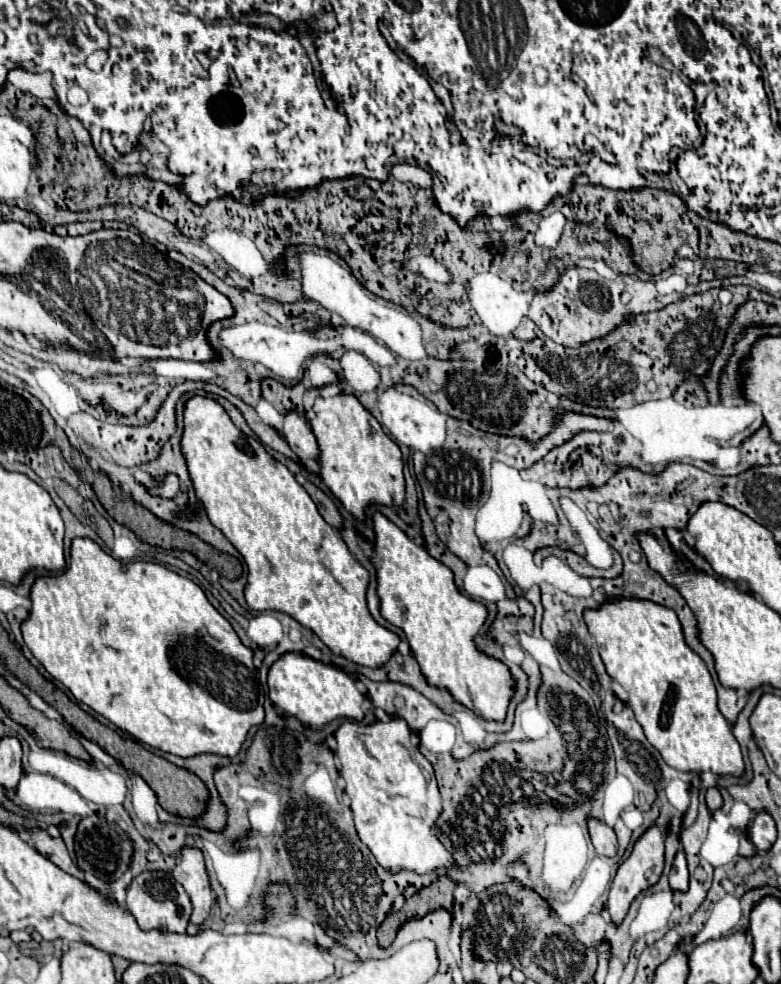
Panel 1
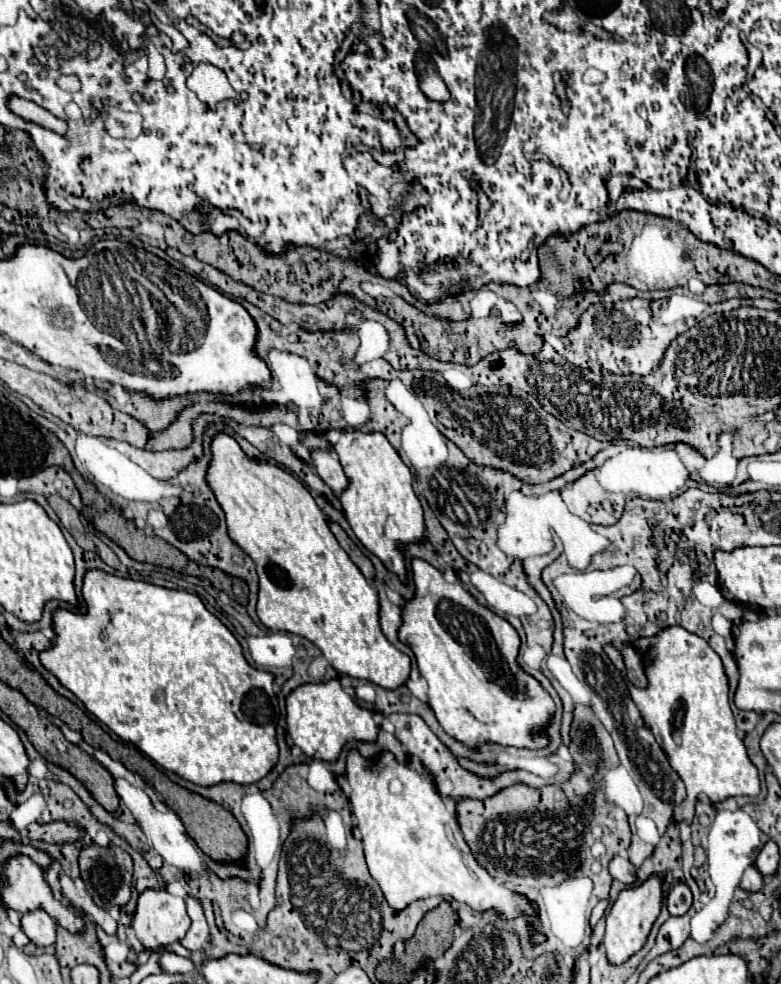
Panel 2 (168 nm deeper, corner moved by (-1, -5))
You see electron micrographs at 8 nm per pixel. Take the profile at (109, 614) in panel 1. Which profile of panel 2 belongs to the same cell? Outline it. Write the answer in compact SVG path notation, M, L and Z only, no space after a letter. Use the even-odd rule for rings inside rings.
M86 571L84 575L84 587L82 587L84 603L86 603L86 613L76 613L76 611L66 611L58 609L54 613L54 631L56 631L56 641L48 651L40 653L42 665L52 671L58 681L70 689L82 703L84 707L100 719L110 731L114 731L122 741L132 743L138 747L148 759L152 759L156 765L160 765L166 771L176 773L178 777L192 781L202 787L212 787L218 783L238 783L238 785L252 785L266 777L272 767L278 763L278 743L276 743L276 723L280 717L280 707L278 699L274 693L274 675L266 671L258 671L248 665L248 661L242 655L242 647L236 641L236 637L204 607L198 595L188 593L188 591L176 591L176 589L164 589L156 587L144 581L132 581L116 575L108 575L104 571Z

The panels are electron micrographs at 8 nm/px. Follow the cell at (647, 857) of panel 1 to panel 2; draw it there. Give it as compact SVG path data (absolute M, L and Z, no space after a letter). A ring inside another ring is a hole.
M650 877L646 883L624 889L618 895L618 901L612 905L612 911L606 917L606 935L602 941L608 963L622 965L644 947L648 933L660 915L660 907L662 907L662 883L658 877Z

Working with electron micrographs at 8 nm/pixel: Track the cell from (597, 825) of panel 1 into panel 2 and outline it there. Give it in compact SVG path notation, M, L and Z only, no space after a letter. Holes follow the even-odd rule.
M620 853L610 861L610 875L628 887L636 883L636 867L628 861L626 853Z

